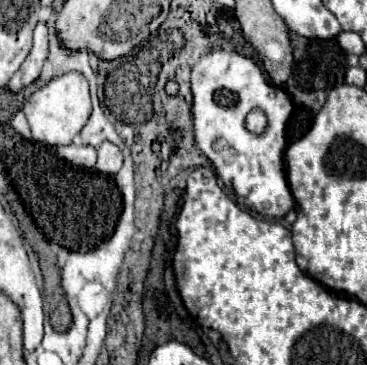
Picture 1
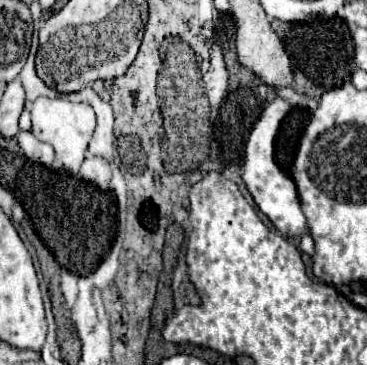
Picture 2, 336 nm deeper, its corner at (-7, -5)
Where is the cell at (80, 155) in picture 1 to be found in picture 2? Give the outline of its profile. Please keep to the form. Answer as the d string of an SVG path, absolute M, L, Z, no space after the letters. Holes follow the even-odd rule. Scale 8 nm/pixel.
M19 131L17 141L19 141L19 147L27 159L43 163L45 167L55 167L55 163L57 163L55 149L49 143L39 141L37 137L33 137L33 133L27 133L27 131Z

